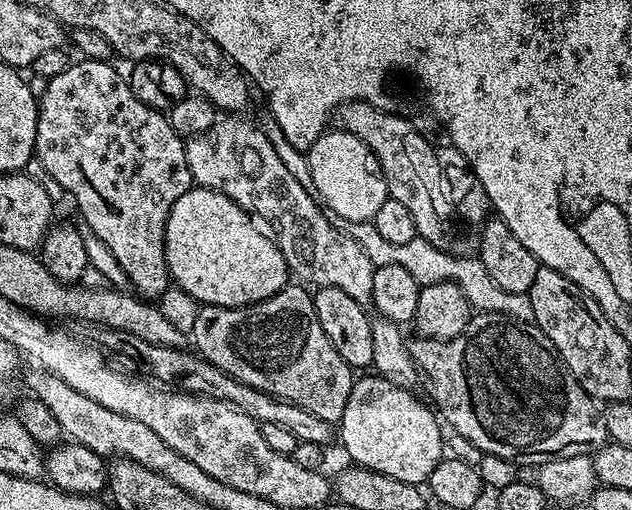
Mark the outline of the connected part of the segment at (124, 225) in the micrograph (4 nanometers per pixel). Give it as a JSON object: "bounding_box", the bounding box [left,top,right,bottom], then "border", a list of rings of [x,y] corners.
{"bounding_box":[35,59,194,299],"border":[[[80,59],[69,64],[66,71],[62,71],[62,75],[54,75],[54,79],[47,81],[48,86],[44,93],[39,94],[38,123],[36,124],[36,152],[35,160],[42,163],[42,167],[46,167],[46,171],[54,179],[58,179],[58,183],[62,183],[65,194],[69,198],[76,200],[76,205],[80,208],[80,213],[84,216],[83,224],[94,231],[94,235],[98,235],[98,239],[102,239],[102,243],[106,243],[106,247],[110,247],[110,251],[114,251],[114,259],[118,259],[118,263],[122,267],[122,271],[126,271],[128,276],[128,284],[133,290],[139,293],[144,299],[152,299],[157,295],[166,292],[170,287],[170,278],[168,276],[168,264],[166,263],[166,247],[164,246],[164,236],[166,235],[166,223],[170,219],[170,211],[174,207],[174,203],[178,203],[178,199],[182,199],[182,195],[186,195],[188,189],[193,188],[194,182],[190,175],[190,167],[186,163],[186,144],[185,138],[180,137],[174,131],[174,127],[170,127],[167,116],[161,110],[146,107],[146,103],[142,103],[142,99],[138,99],[134,95],[134,91],[126,80],[125,74],[119,73],[108,61],[89,61]]]}

